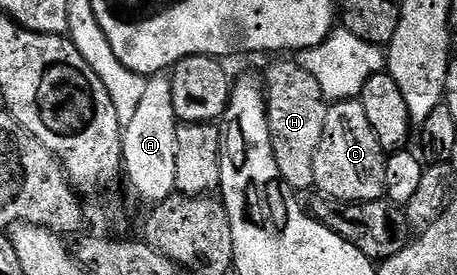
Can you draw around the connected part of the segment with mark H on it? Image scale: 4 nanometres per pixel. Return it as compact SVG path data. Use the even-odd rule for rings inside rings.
M301 61L274 62L264 73L264 89L266 91L266 119L272 136L272 152L276 156L276 168L280 168L280 176L295 192L303 192L314 186L313 160L324 133L324 120L328 99L320 92L320 84L302 67Z

